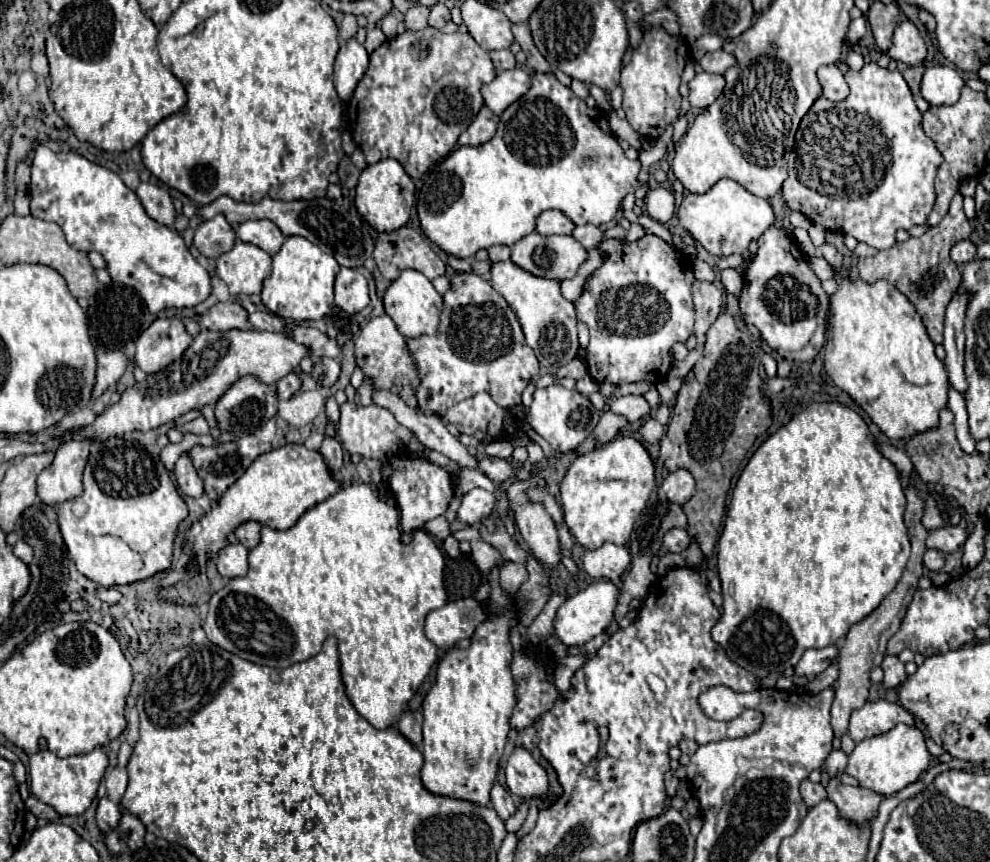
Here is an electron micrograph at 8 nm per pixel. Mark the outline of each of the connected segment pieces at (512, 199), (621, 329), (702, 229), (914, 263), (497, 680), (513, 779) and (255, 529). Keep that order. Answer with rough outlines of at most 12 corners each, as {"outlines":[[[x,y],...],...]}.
{"outlines":[[[554,74],[438,162],[422,232],[456,258],[544,210],[606,224],[638,186]],[[604,240],[576,304],[598,384],[656,384],[694,330],[692,262]],[[730,178],[686,194],[678,220],[714,256],[748,252],[774,224]],[[962,194],[920,238],[858,258],[858,278],[886,280],[942,344],[962,280],[950,248],[972,224]],[[516,610],[424,698],[422,784],[490,804],[516,704]],[[524,748],[506,760],[506,784],[522,800],[548,792],[546,770]],[[246,522],[234,530],[240,544],[260,544],[260,524]]]}

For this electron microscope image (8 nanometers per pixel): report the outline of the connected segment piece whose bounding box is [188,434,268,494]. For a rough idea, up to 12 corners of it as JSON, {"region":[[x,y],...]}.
{"region":[[256,436],[188,456],[204,490],[222,494],[266,450]]}

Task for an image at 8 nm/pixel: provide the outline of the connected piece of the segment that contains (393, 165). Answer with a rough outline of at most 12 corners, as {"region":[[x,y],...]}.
{"region":[[396,160],[368,166],[354,198],[378,232],[402,228],[414,182]]}

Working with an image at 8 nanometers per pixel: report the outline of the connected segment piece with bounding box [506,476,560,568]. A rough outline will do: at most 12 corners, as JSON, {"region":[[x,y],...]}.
{"region":[[544,478],[506,488],[522,540],[544,566],[560,562],[558,530],[542,502],[530,500]]}

